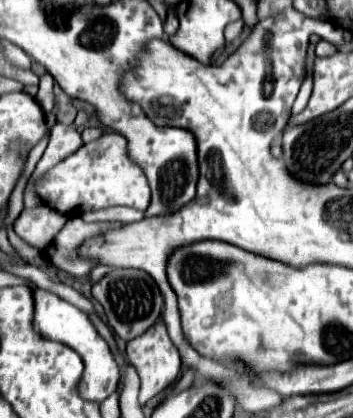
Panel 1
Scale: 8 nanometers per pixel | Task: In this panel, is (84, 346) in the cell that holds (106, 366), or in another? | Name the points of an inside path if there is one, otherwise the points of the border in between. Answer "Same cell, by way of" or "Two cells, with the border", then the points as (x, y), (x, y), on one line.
Same cell, by way of (97, 351)

